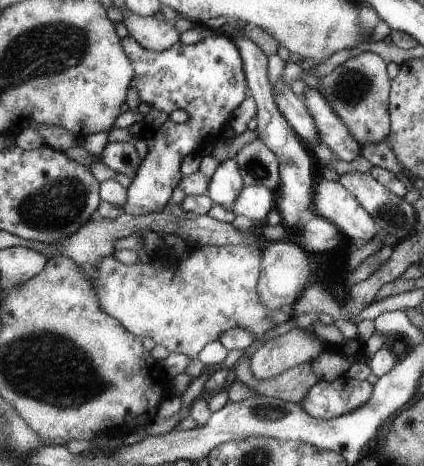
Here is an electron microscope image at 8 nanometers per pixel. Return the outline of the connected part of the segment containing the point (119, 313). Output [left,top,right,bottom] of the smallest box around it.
[92,244,276,358]

